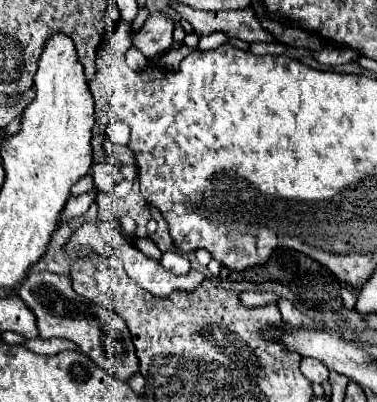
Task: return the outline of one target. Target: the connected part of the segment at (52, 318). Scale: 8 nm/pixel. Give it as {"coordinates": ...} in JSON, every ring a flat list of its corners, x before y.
{"coordinates":[[49,271,29,273,19,287,19,297,35,313,41,339,61,337,73,341,95,365,121,381,129,381,139,371,139,359,125,321,113,311,101,309,89,299,81,299,81,295,69,287,69,277]]}

